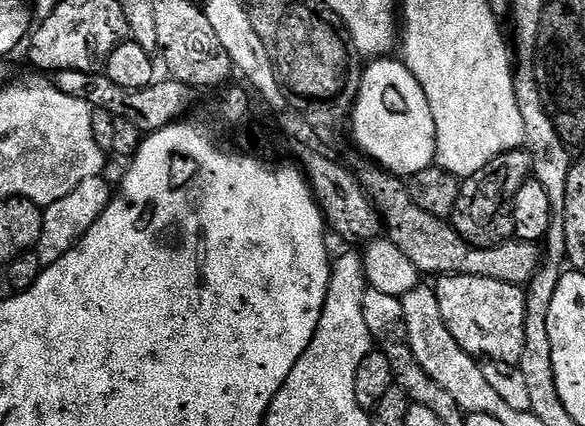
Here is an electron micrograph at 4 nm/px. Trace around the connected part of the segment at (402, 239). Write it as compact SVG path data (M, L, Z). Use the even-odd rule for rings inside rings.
M369 165L357 171L358 181L366 190L366 195L374 201L392 244L396 244L396 248L400 248L400 252L404 252L404 256L416 264L419 275L484 276L488 280L525 287L536 276L538 267L543 265L543 251L533 242L511 240L496 248L470 246L447 219L424 212L424 208L412 200L407 183L399 175L391 174L377 165Z

